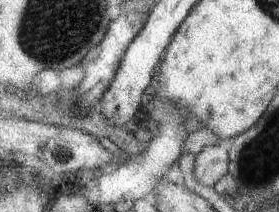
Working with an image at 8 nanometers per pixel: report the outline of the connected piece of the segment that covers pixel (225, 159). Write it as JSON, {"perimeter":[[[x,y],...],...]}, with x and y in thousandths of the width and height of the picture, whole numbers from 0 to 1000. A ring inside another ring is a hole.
{"perimeter":[[[817,679],[749,684],[703,726],[695,830],[720,868],[763,877],[821,821],[824,769]]]}

